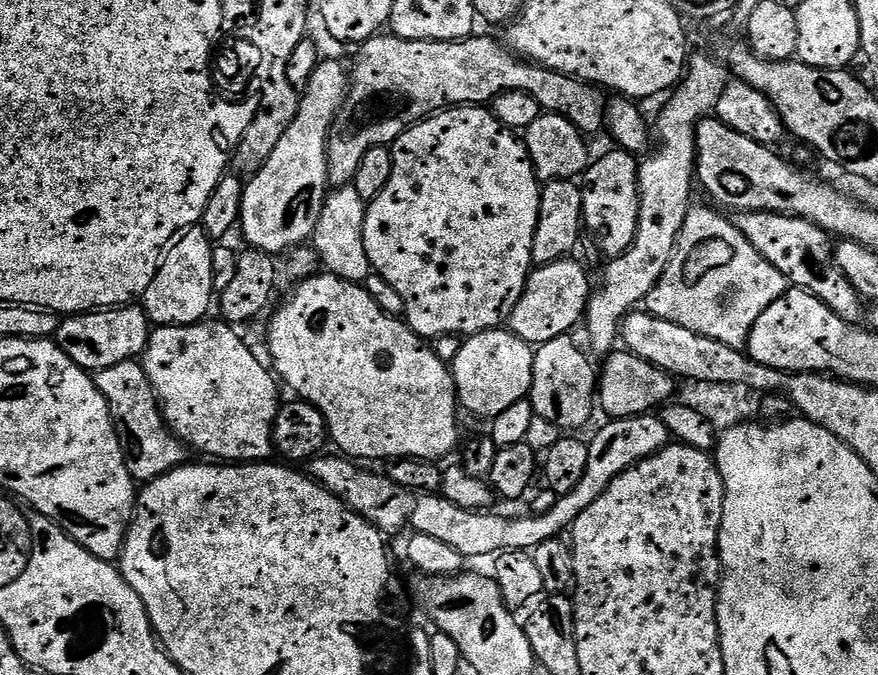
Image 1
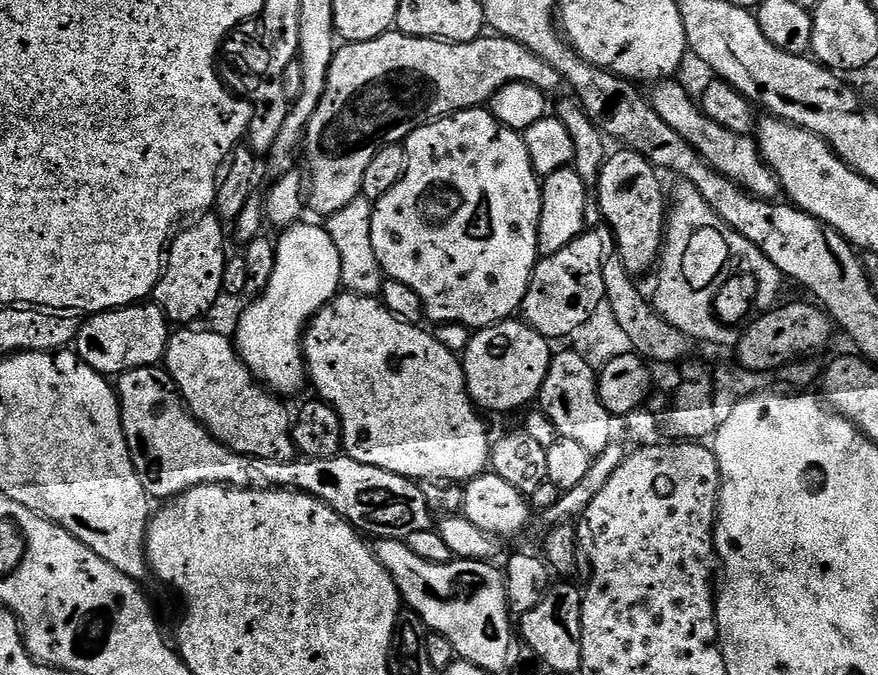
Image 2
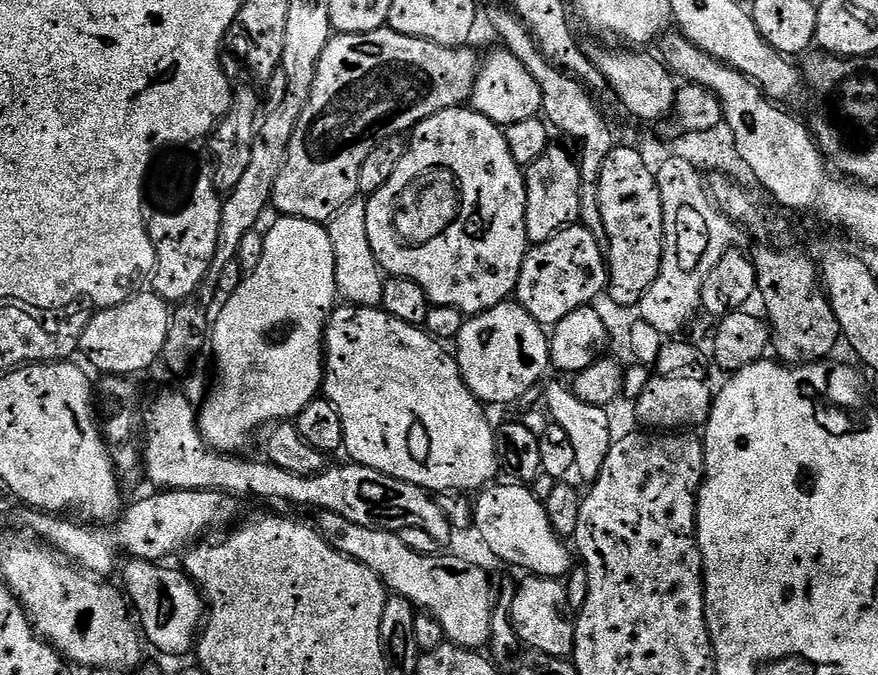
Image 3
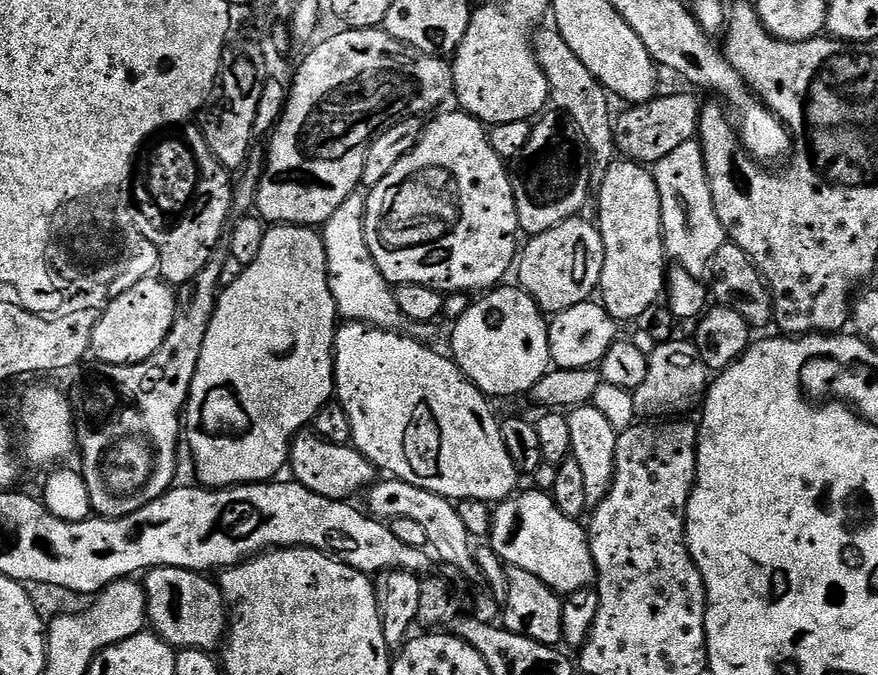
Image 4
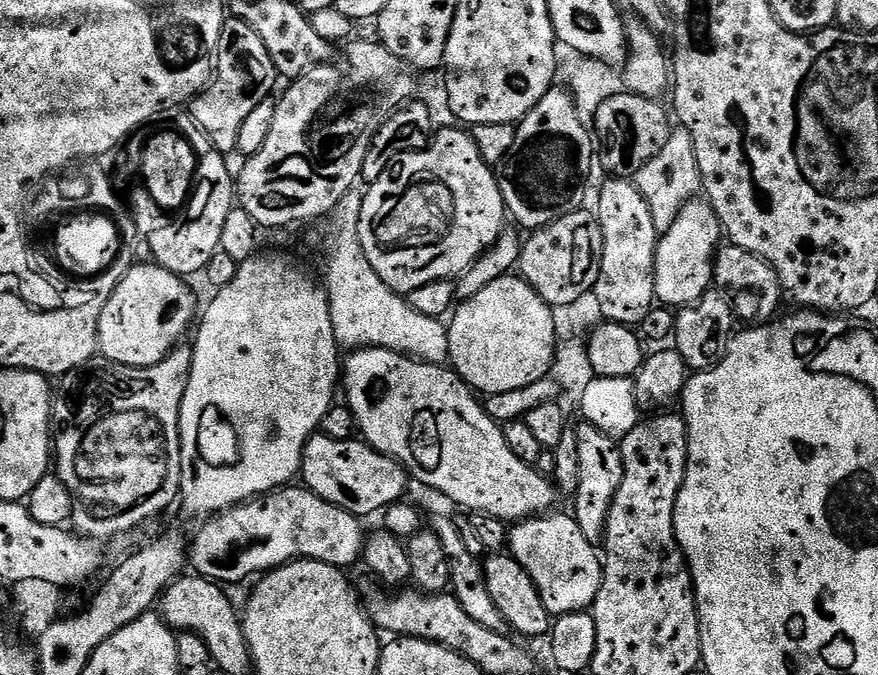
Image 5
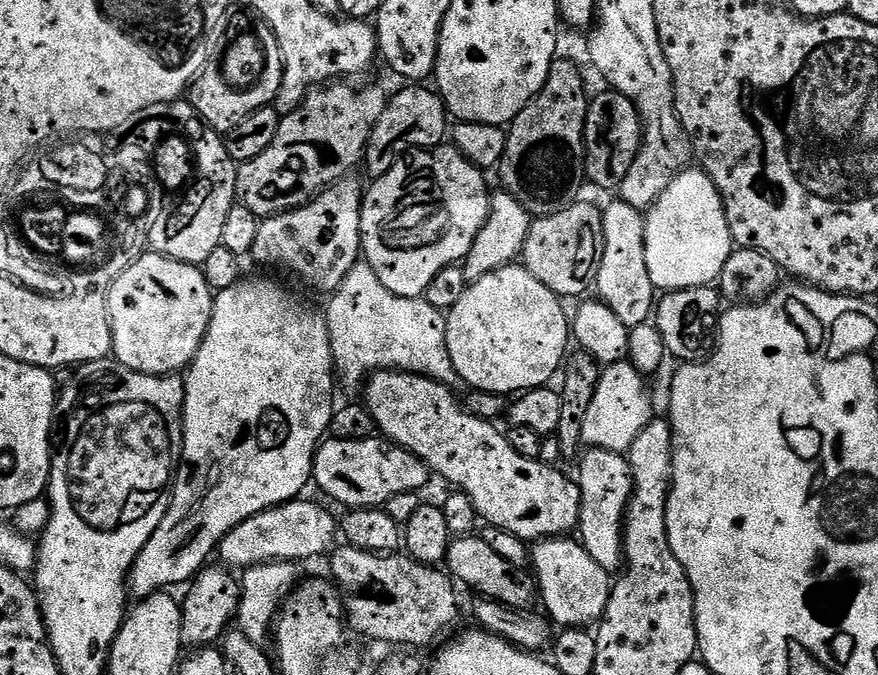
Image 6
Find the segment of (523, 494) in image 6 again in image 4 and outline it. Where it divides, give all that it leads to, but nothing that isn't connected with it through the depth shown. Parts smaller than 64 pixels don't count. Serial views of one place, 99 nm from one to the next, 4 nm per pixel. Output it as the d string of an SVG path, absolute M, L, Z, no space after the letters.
M357 320L344 322L336 329L336 391L335 399L346 410L346 418L350 418L350 430L352 431L351 443L367 460L381 473L397 480L410 482L410 486L418 486L422 490L430 490L439 496L445 496L447 500L459 502L461 500L486 500L499 502L507 500L517 491L516 479L518 473L514 462L510 462L510 454L506 454L506 442L502 442L500 433L500 420L492 413L489 397L485 396L467 376L461 372L455 359L443 356L440 352L428 348L427 343L421 342L403 331L390 328L376 328L372 324L363 324Z

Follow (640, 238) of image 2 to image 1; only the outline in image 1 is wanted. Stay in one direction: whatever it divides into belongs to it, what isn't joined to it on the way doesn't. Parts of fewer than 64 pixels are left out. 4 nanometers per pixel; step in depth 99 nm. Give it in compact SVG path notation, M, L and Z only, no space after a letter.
M615 150L601 161L589 163L582 177L584 228L596 235L605 257L615 258L627 252L634 242L640 217L640 182L638 160L631 152Z

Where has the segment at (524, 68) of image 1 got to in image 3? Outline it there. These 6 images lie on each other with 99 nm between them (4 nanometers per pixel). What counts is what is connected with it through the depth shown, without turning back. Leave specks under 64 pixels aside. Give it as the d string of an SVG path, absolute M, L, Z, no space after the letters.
M383 27L373 32L345 32L333 35L329 40L326 50L322 50L322 58L318 62L318 70L314 74L314 86L310 90L310 102L306 102L306 110L302 110L302 118L298 118L298 126L294 126L294 138L290 138L290 150L286 162L282 166L282 174L274 182L271 207L277 208L280 216L297 216L303 220L315 220L327 222L338 214L351 200L357 199L360 187L358 186L358 174L362 174L362 162L370 158L370 154L376 149L381 140L389 140L392 136L411 133L416 125L421 124L426 118L438 114L447 108L459 108L467 105L472 99L476 75L480 72L481 57L471 52L471 47L447 48L438 46L429 40L422 38L410 38L406 34L398 34L393 28Z

